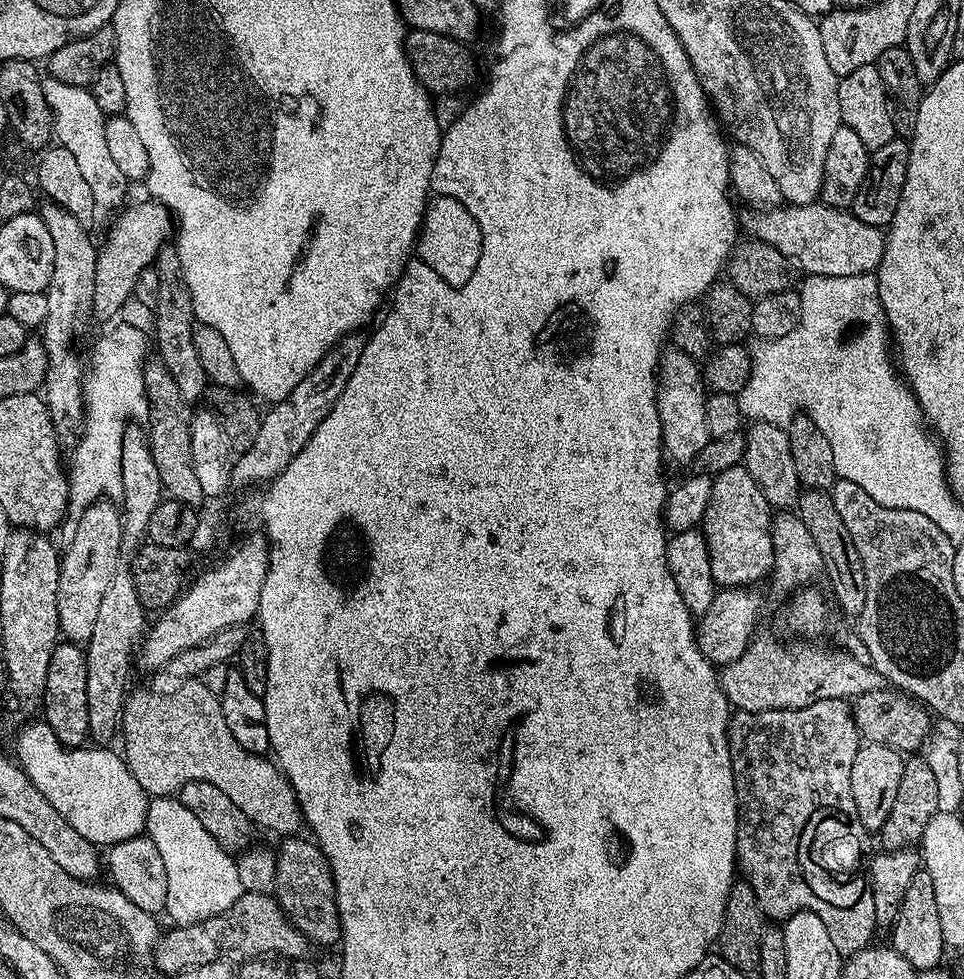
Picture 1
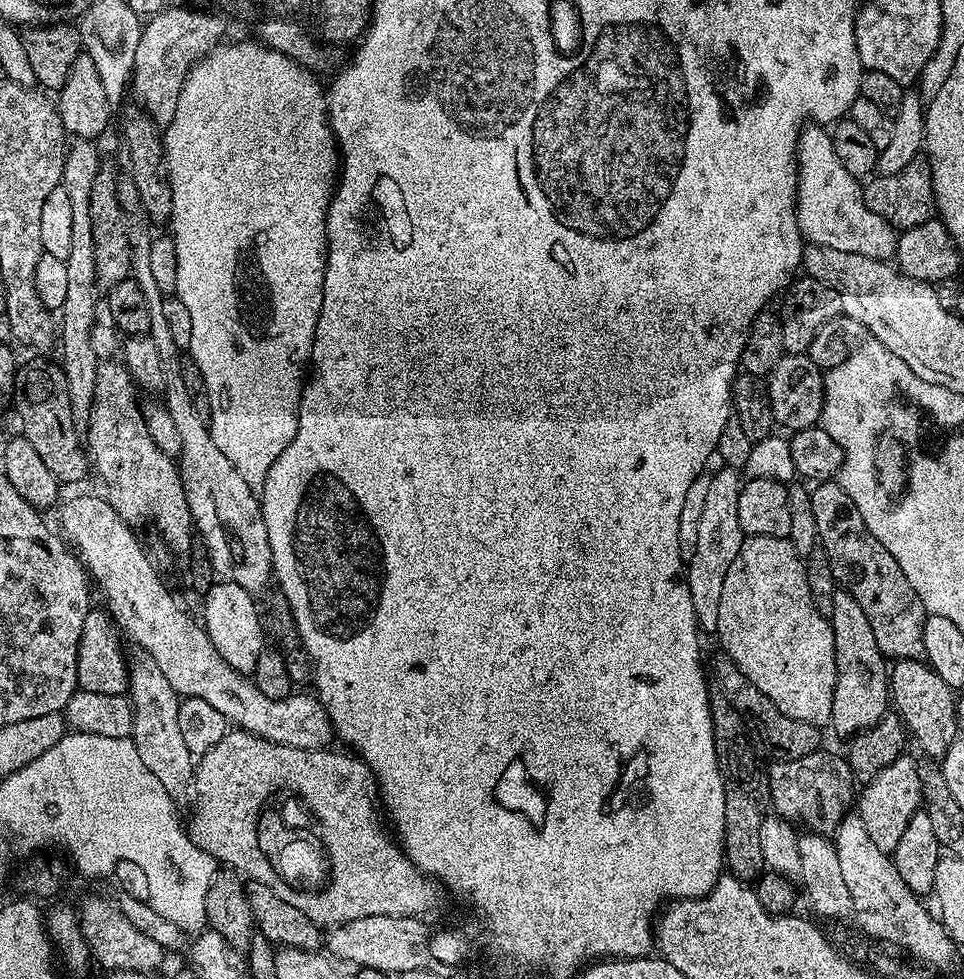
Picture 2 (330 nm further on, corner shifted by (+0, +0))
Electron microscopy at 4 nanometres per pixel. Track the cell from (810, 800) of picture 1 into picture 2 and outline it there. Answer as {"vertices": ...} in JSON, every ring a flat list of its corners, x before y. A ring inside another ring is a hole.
{"vertices":[[817,750,814,754,806,754,806,758,797,760,777,760,767,769,768,776,768,798,770,808,775,815,782,819,795,822,805,829,819,832,821,834,835,833,840,821,844,819,849,811,848,803,854,800,854,781,852,771,848,765,847,759,843,755,831,756,825,750]]}

